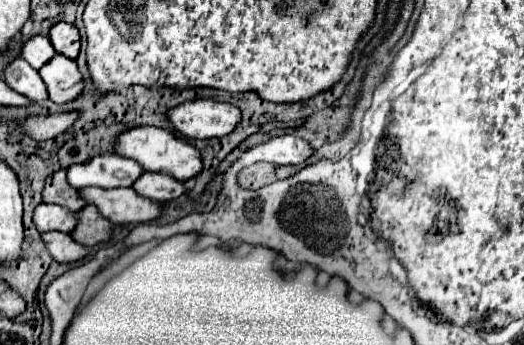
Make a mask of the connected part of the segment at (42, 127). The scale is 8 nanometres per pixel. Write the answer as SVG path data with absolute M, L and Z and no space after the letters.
M53 114L53 116L31 116L27 120L23 120L23 126L27 126L27 134L31 134L31 138L39 138L39 140L47 140L47 138L55 138L57 134L65 132L73 122L75 122L77 114Z

